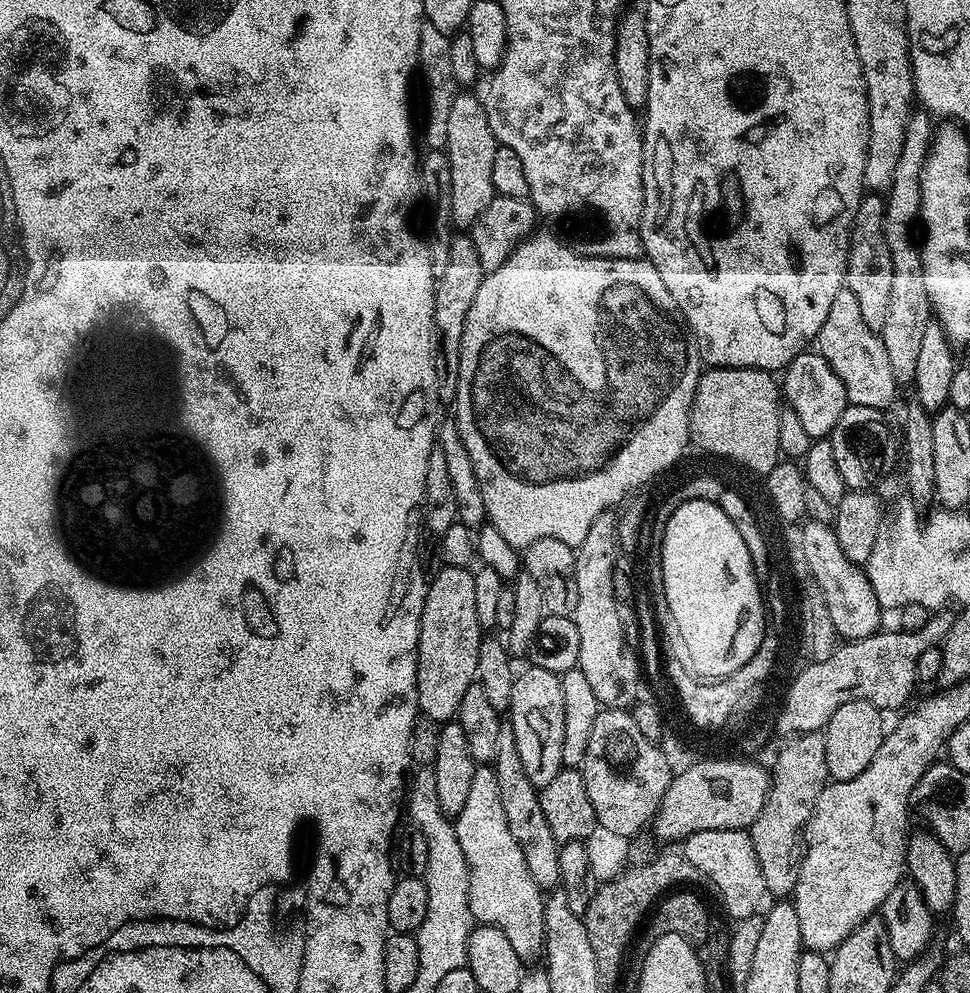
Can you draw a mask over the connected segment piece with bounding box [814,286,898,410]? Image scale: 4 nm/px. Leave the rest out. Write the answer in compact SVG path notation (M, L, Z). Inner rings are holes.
M842 287L838 294L834 294L830 314L826 314L826 322L822 322L822 330L817 334L814 344L822 358L830 362L830 370L834 370L838 378L842 378L849 405L888 410L898 391L894 370L890 366L890 358L886 354L886 346L880 340L879 332L866 326L862 310L858 306L858 298L848 287Z

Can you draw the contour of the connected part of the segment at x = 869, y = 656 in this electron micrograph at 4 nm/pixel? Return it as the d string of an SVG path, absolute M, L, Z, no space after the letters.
M933 615L917 632L881 630L870 638L849 640L841 643L825 660L805 663L799 683L792 688L791 700L785 713L785 725L793 728L822 730L829 718L846 702L865 700L876 708L903 709L912 696L912 687L917 687L916 667L918 654L927 648L935 648L950 630L953 617Z

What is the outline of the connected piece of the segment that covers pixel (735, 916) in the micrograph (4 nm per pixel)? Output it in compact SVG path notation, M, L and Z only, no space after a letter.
M735 828L696 832L683 841L682 853L697 867L701 877L709 876L712 879L733 921L755 916L765 907L764 898L769 895L766 879L758 862L758 854L755 853L754 842L747 831Z

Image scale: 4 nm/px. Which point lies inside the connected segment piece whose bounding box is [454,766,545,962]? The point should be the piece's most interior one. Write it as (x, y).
(502, 893)

